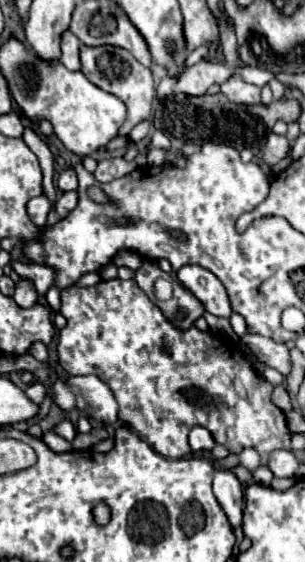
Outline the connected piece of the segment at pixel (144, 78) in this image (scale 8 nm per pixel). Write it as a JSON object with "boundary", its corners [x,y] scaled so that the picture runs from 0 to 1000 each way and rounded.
{"boundary":[[[269,78],[262,82],[262,110],[269,110],[269,132],[315,149],[321,157],[334,157],[341,164],[361,164],[374,171],[387,171],[413,192],[420,192],[420,206],[413,217],[400,221],[387,242],[420,242],[426,231],[472,210],[498,206],[498,181],[505,181],[505,142],[498,142],[498,128],[492,121],[466,117],[420,89],[407,85],[380,85],[380,82],[328,82],[328,85],[302,85]]]}

